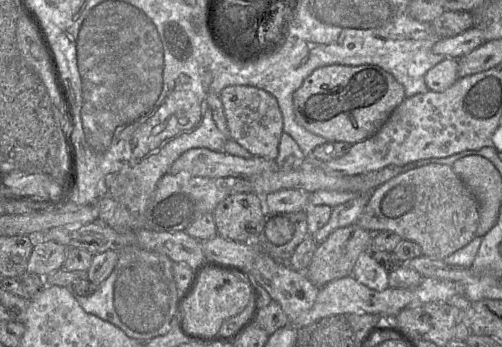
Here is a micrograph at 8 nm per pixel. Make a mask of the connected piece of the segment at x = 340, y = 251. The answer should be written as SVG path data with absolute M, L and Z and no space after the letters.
M356 224L337 229L318 245L306 276L317 287L351 276L360 254L370 249L372 236Z

